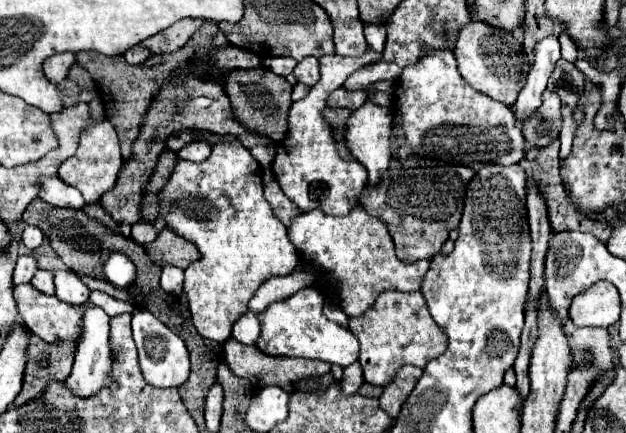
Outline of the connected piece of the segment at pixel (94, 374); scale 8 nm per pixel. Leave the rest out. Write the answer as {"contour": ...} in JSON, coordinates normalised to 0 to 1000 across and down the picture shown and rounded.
{"contour":[[[150,704],[137,709],[137,732],[134,732],[134,778],[125,797],[121,811],[121,829],[118,829],[118,848],[112,871],[105,875],[105,894],[121,912],[121,917],[147,917],[153,903],[176,894],[179,889],[179,829],[176,829],[176,797],[173,797],[173,769],[176,769],[176,751],[173,751],[176,732]]]}

